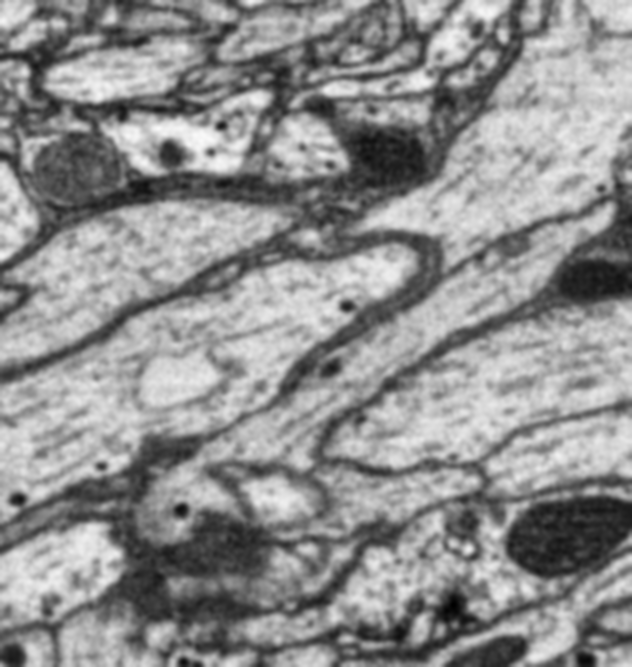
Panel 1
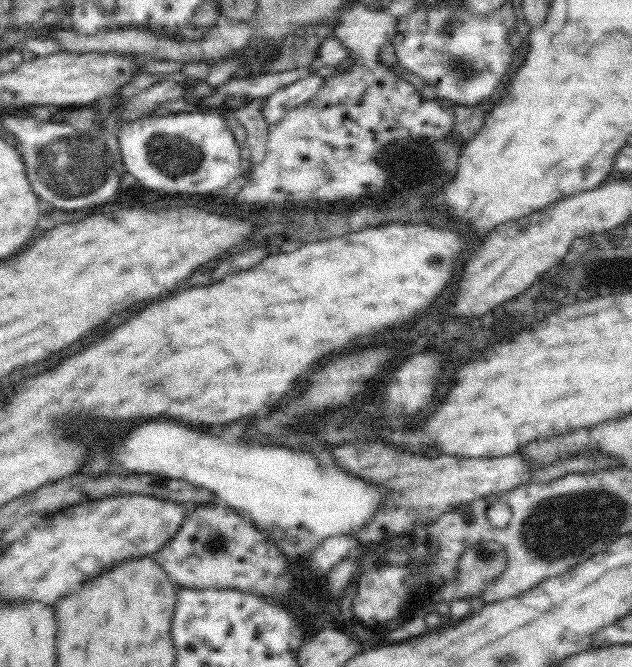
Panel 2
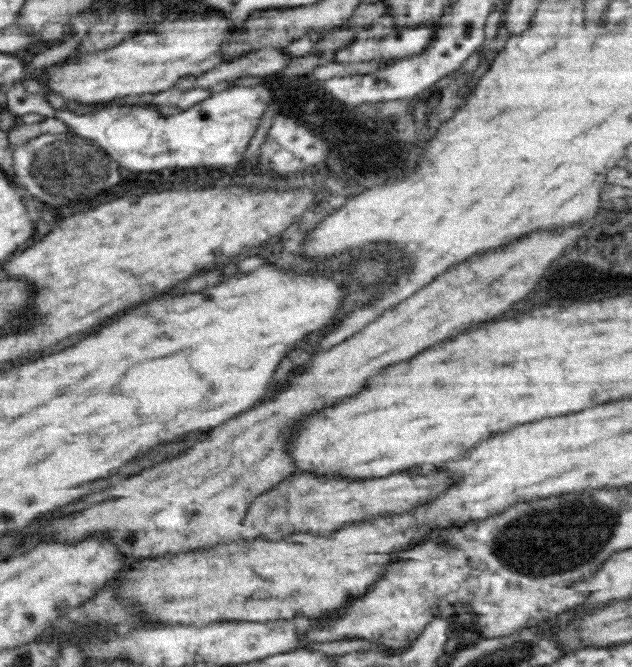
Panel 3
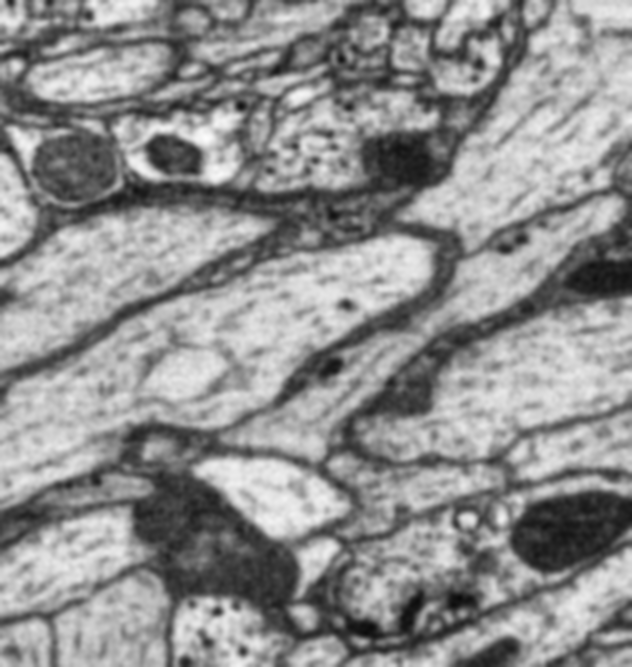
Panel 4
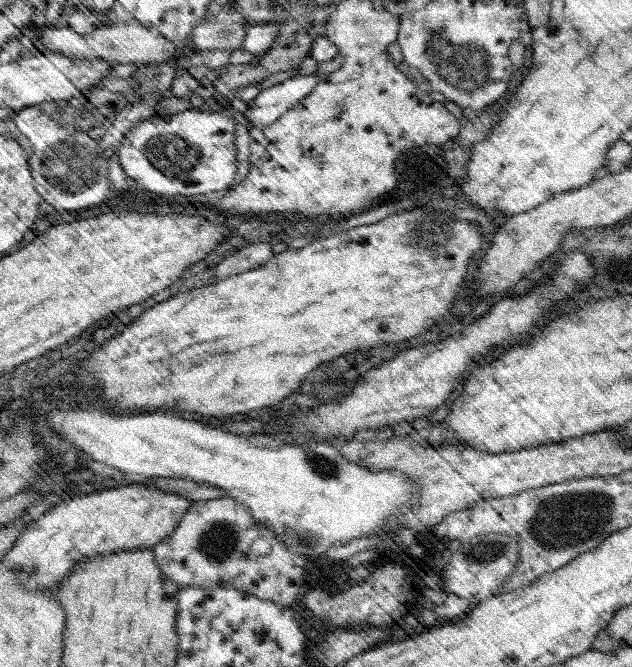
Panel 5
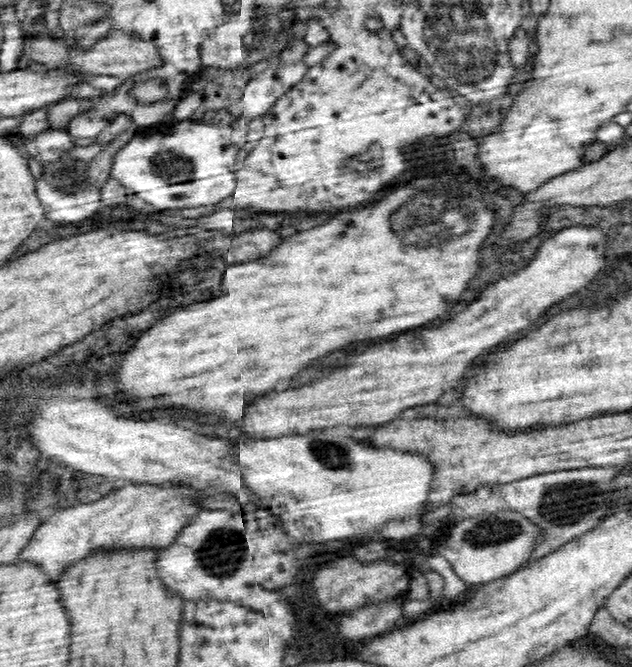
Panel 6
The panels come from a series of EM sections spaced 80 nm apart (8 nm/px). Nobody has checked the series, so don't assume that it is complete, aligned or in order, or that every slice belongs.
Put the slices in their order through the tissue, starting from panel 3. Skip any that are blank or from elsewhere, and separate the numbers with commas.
3, 1, 4, 2, 5, 6

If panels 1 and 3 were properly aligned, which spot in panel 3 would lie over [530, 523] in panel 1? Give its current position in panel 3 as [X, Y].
[519, 521]

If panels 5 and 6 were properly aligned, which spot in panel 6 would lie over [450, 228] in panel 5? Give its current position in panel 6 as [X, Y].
[450, 215]

